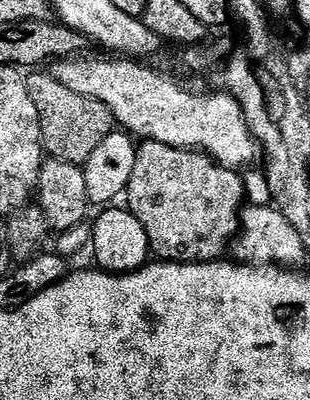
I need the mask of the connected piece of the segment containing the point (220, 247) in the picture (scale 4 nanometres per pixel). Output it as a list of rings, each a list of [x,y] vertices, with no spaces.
[[[143,140],[136,151],[136,167],[132,167],[132,179],[128,179],[124,201],[144,227],[150,252],[155,258],[183,263],[216,261],[227,256],[234,238],[238,236],[240,214],[247,200],[246,185],[238,177],[241,176],[235,170],[218,164],[205,153]]]

